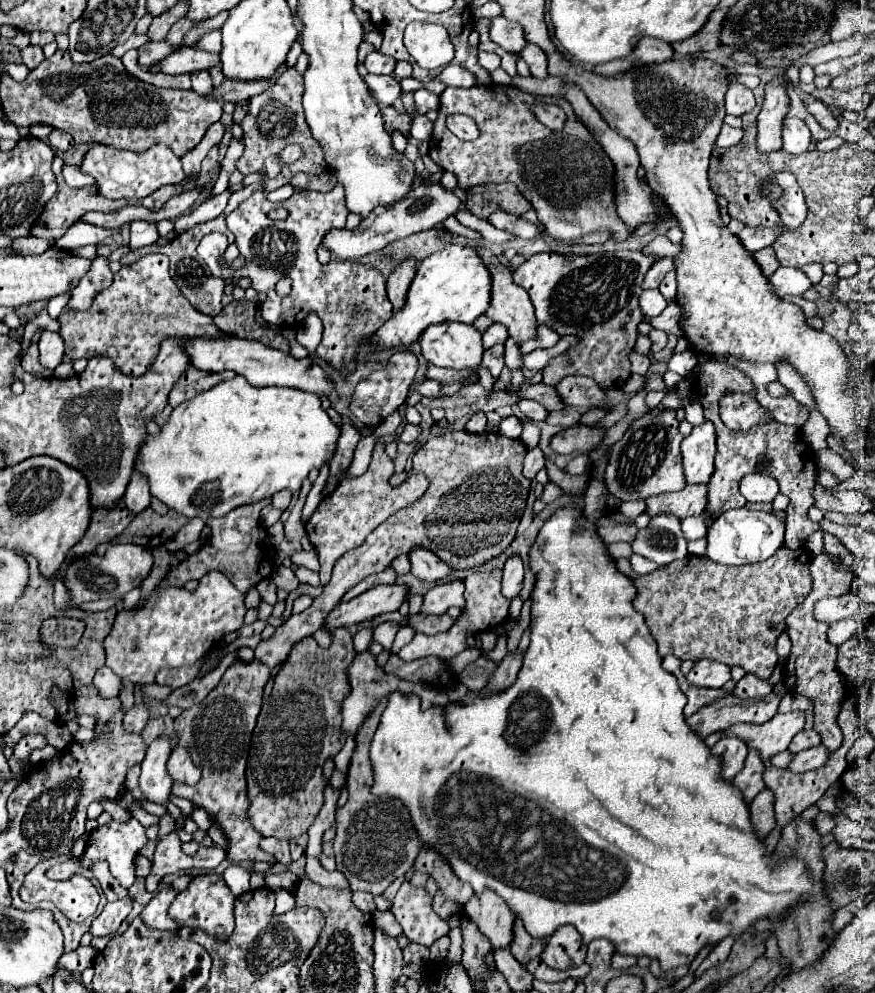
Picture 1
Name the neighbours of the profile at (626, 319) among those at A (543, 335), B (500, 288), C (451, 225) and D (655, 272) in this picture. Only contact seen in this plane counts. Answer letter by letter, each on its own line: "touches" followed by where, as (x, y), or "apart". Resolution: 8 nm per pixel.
A: touches (550, 328)
B: touches (527, 295)
C: apart
D: touches (646, 274)

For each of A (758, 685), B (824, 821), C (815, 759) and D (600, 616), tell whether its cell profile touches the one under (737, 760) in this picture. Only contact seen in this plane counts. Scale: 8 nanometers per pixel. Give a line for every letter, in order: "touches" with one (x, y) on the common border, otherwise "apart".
A: apart
B: apart
C: apart
D: touches (722, 765)

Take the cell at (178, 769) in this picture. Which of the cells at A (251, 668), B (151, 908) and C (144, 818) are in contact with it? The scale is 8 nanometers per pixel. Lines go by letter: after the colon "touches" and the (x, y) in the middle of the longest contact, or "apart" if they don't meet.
A: touches (193, 763)
B: apart
C: apart

